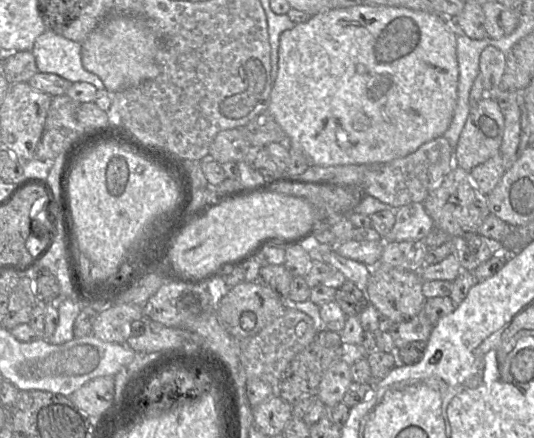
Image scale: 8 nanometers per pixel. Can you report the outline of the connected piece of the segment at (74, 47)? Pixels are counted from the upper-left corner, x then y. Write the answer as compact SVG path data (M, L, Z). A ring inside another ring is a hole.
M46 30L36 39L32 48L38 72L56 74L71 83L87 82L97 90L105 90L102 80L83 67L81 44Z

